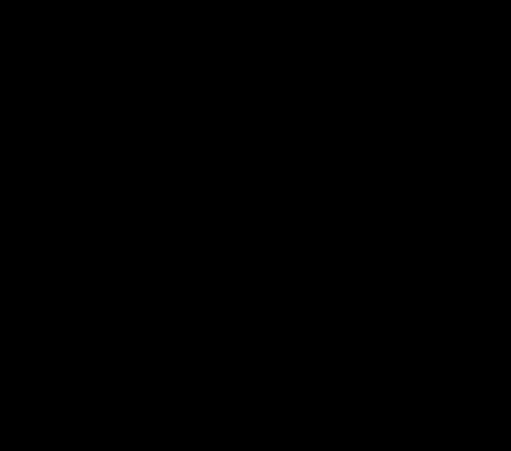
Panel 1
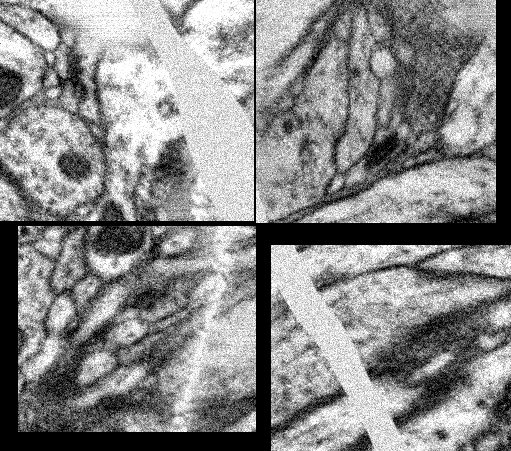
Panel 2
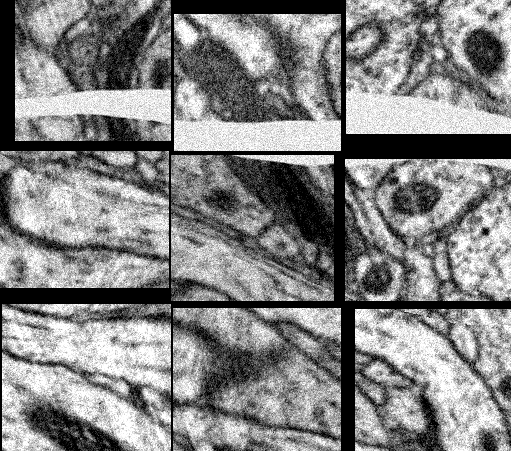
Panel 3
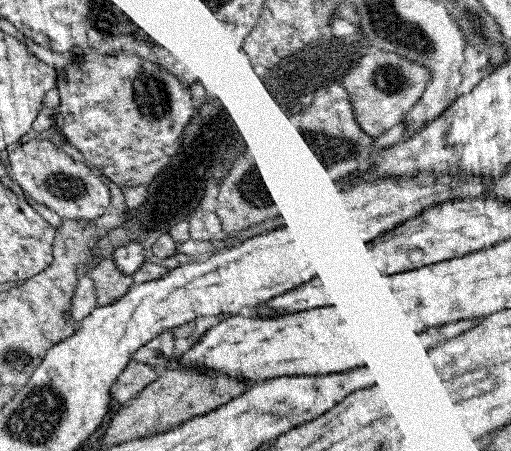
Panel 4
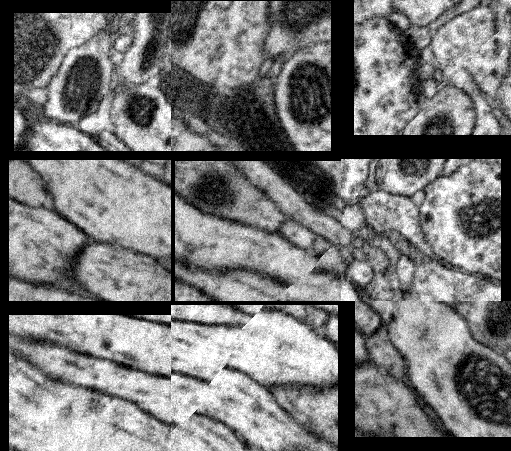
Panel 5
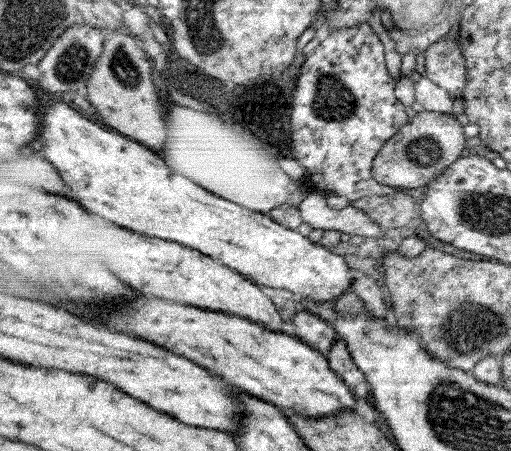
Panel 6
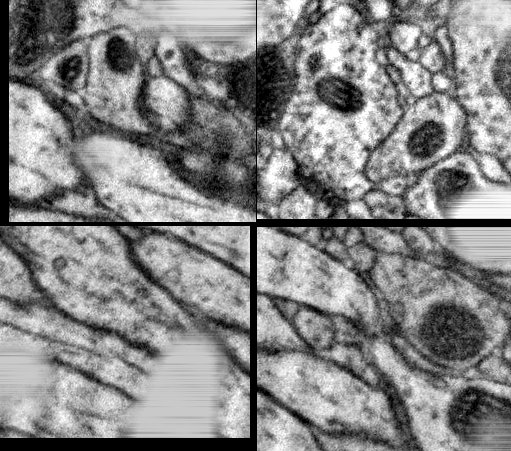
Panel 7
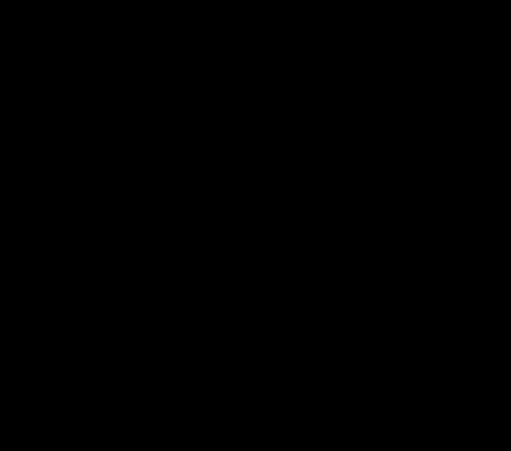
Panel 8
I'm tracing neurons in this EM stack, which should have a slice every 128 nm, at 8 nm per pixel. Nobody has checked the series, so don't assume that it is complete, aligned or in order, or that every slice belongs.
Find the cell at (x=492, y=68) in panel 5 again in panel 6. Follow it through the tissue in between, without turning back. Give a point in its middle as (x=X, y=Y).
(x=443, y=65)

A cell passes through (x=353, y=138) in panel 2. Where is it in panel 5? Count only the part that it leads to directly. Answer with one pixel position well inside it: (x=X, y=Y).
(x=141, y=119)

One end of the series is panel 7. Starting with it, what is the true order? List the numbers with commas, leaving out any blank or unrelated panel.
7, 6, 5, 4, 3, 2

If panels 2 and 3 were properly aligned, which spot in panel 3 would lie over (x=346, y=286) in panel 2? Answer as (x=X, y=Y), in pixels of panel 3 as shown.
(x=192, y=285)

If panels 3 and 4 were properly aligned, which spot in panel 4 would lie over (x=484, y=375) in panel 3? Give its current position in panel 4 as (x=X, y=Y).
(x=44, y=352)

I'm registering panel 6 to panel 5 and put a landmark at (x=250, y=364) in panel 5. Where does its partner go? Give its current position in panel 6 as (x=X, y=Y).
(x=244, y=367)

